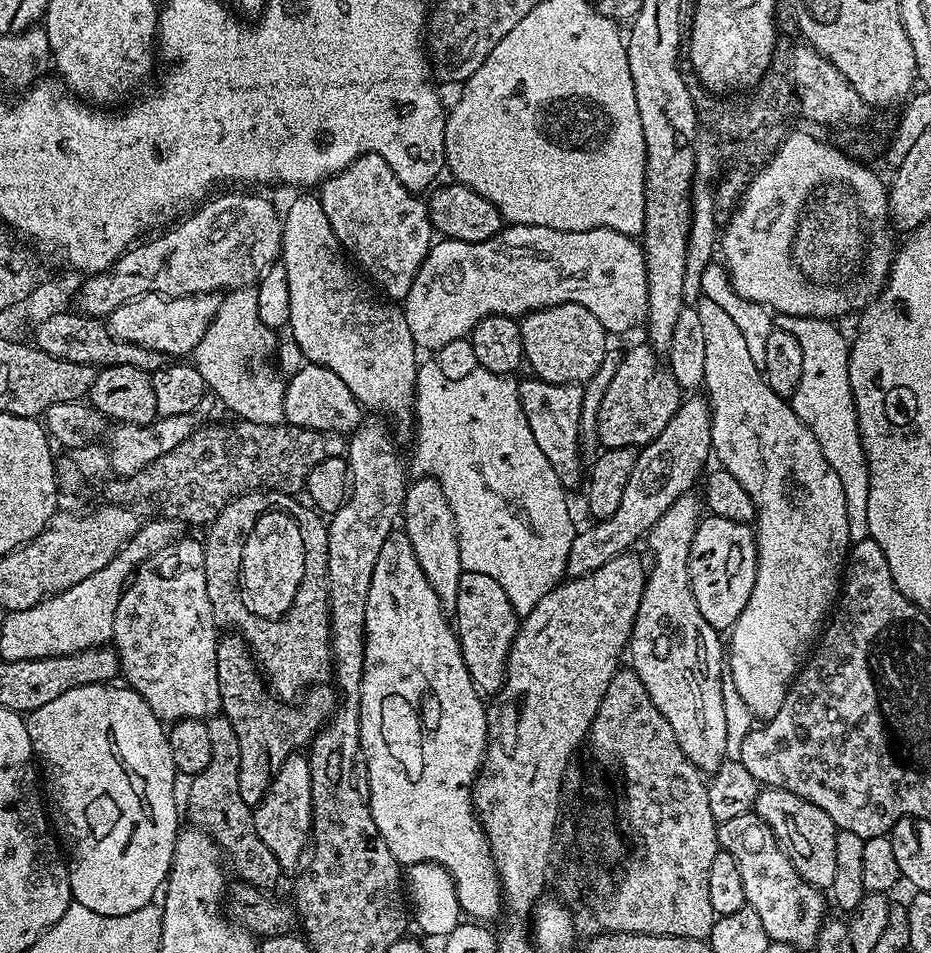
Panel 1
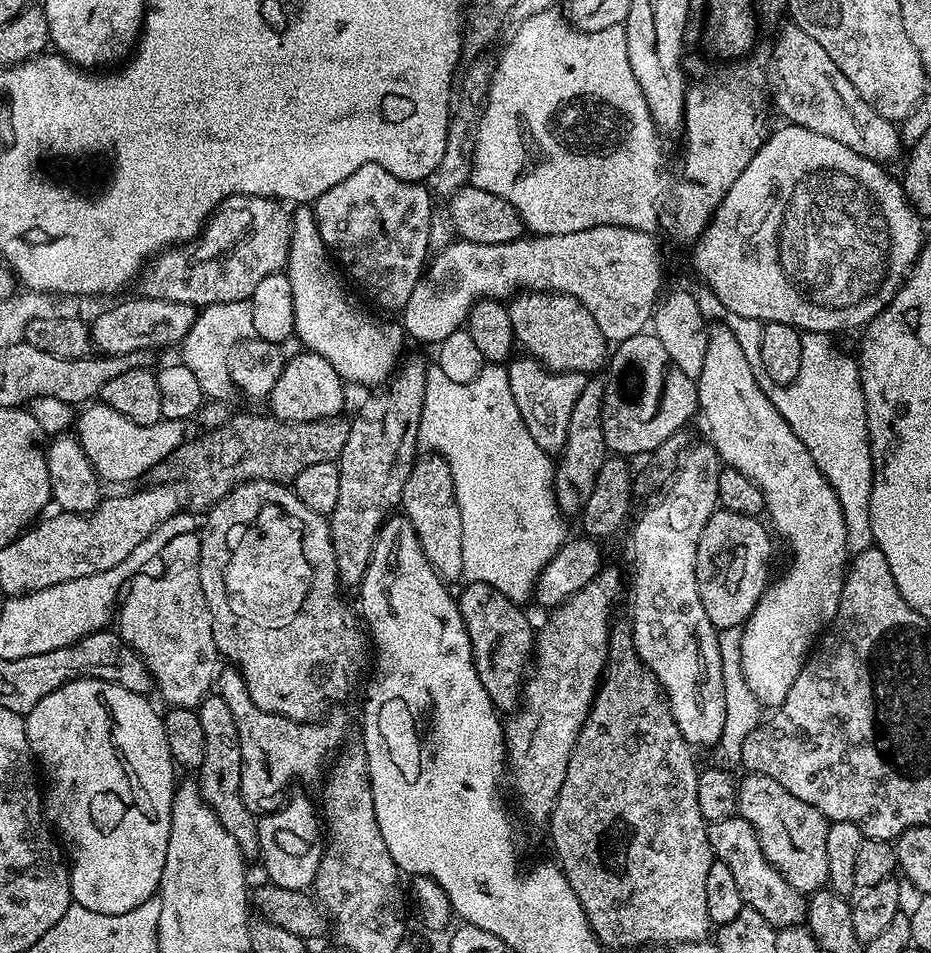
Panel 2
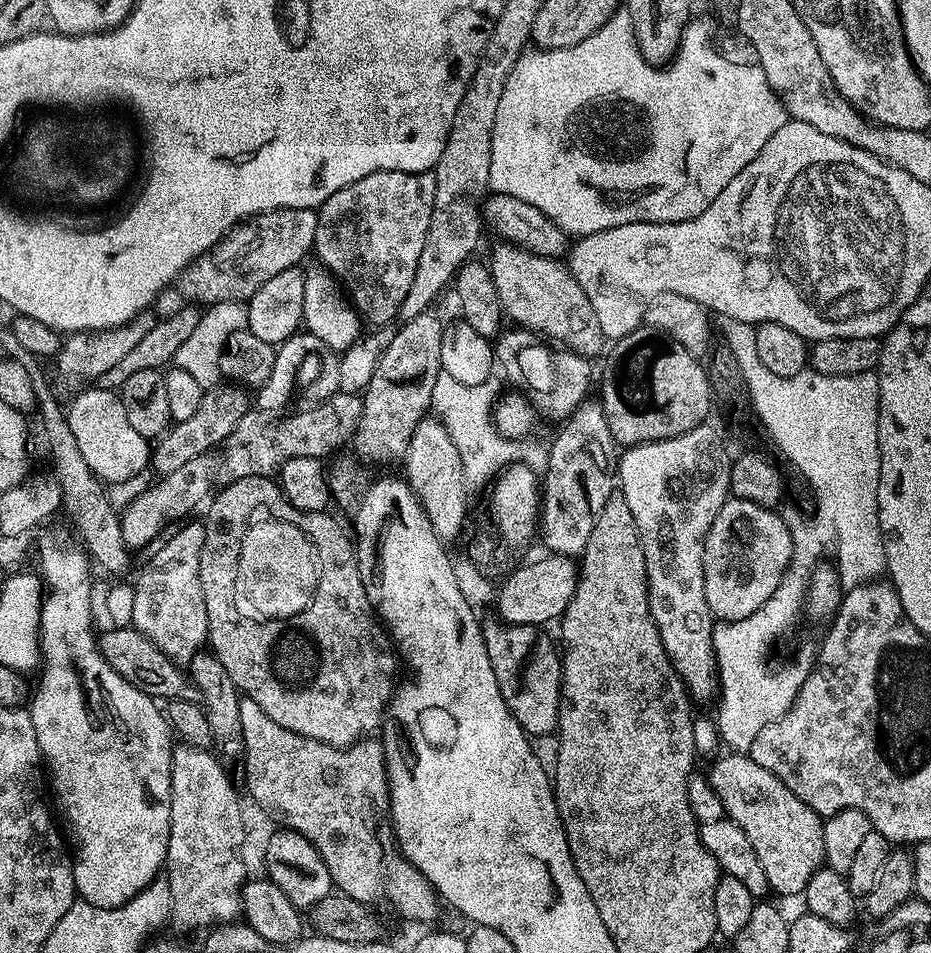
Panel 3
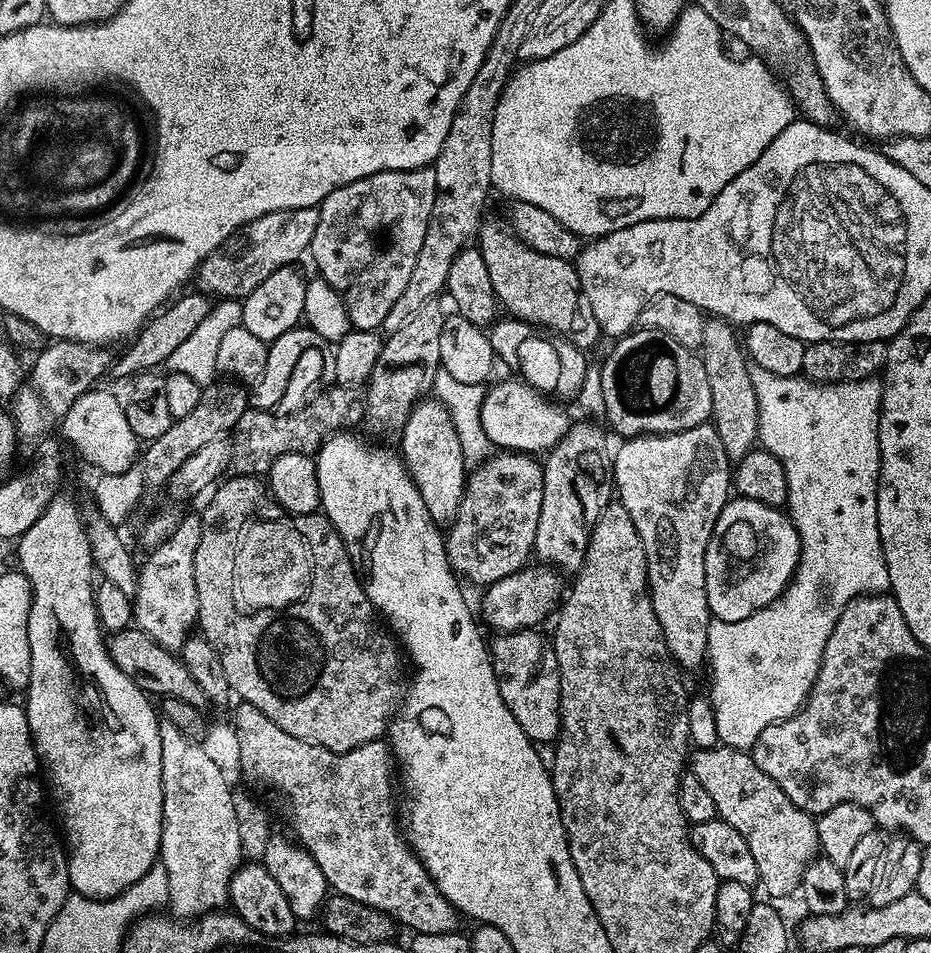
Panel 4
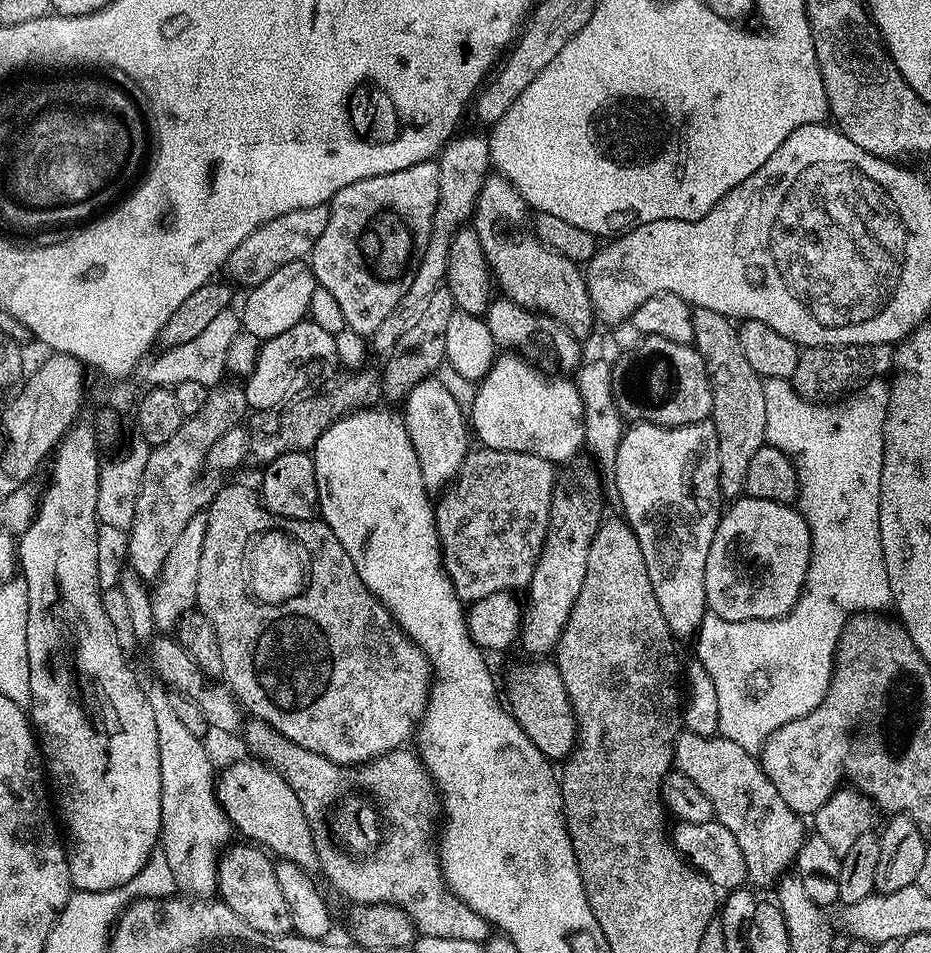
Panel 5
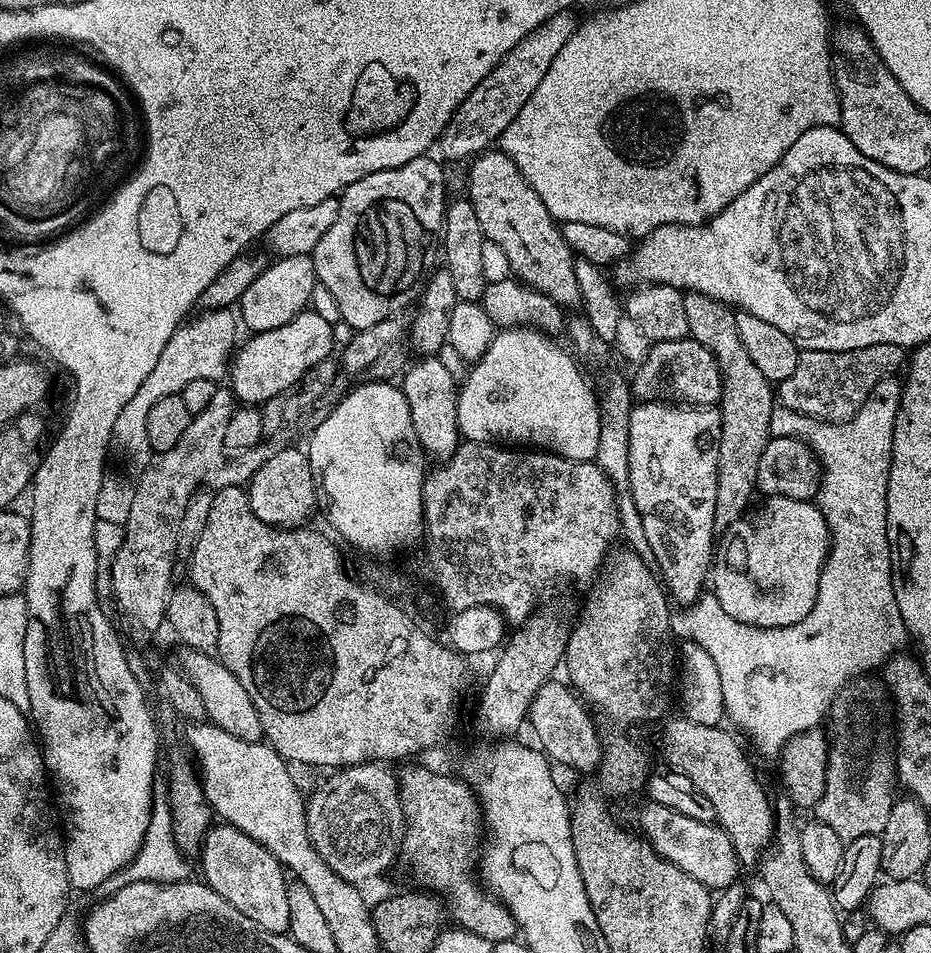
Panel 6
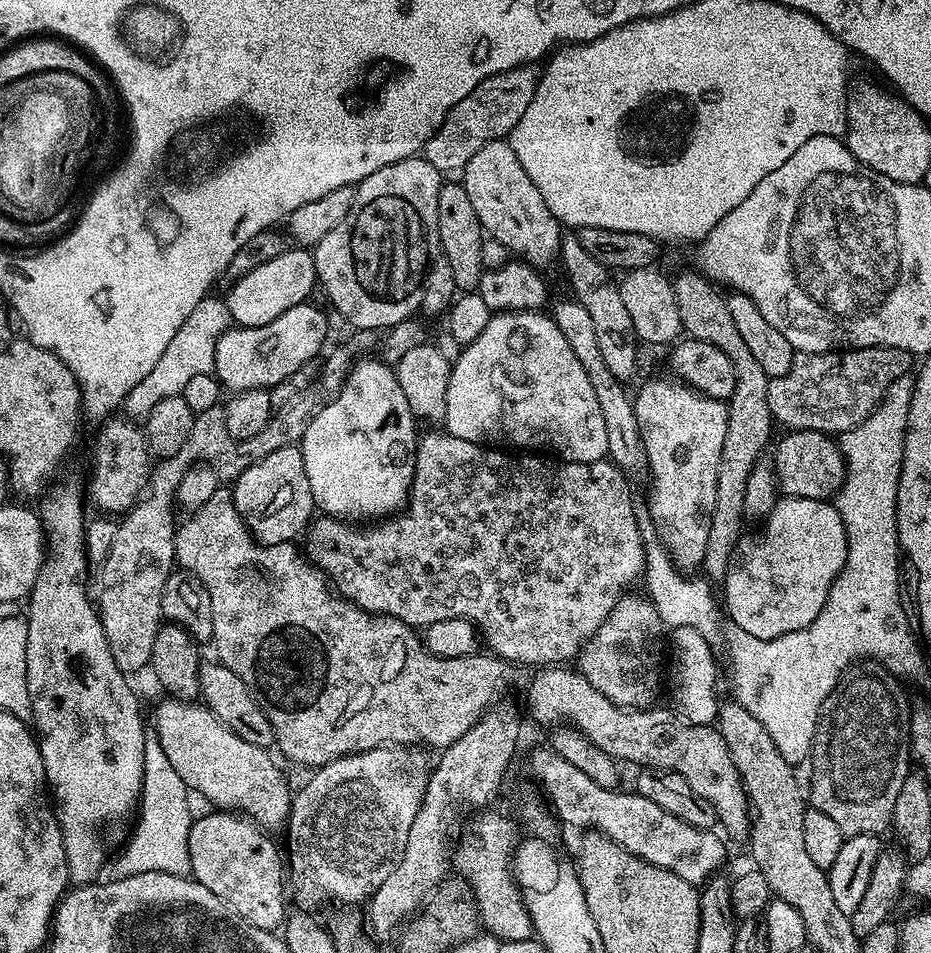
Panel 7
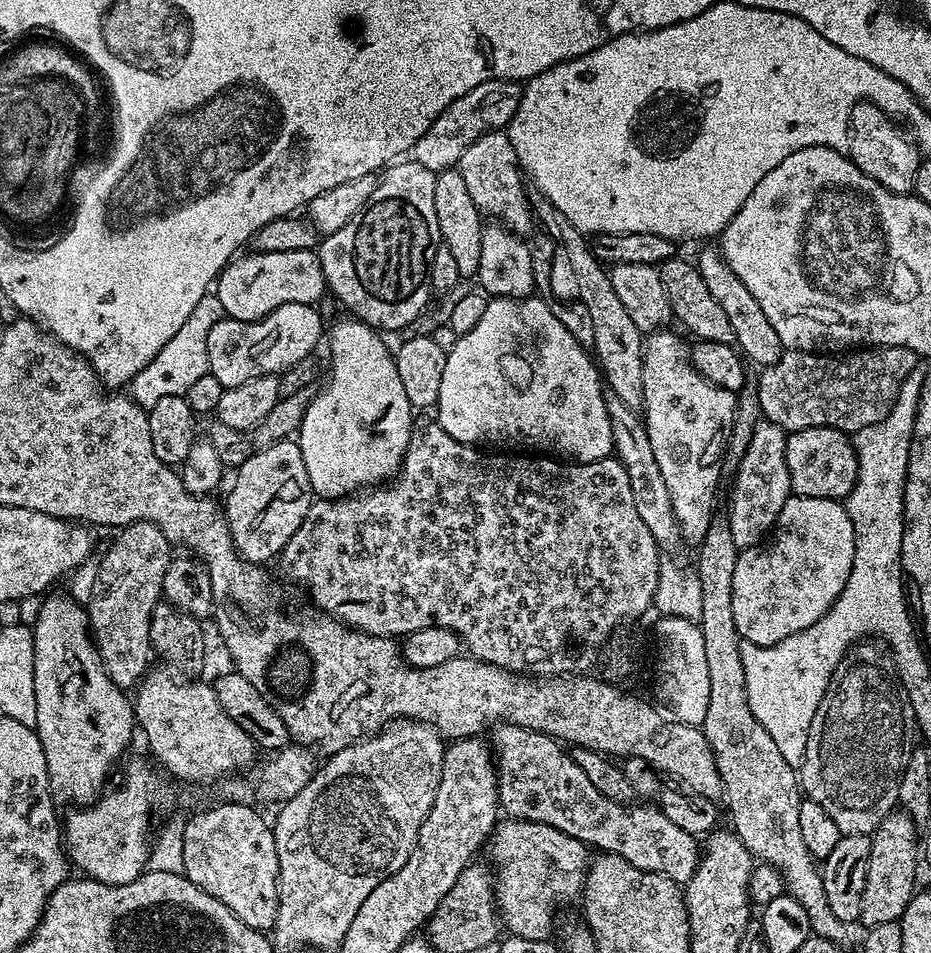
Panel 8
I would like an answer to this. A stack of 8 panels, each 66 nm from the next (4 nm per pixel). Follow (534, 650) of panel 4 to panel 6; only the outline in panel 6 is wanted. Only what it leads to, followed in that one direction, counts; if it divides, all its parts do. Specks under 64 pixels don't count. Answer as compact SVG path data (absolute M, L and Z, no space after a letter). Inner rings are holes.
M552 678L536 691L536 697L528 707L527 723L532 724L535 743L553 765L561 764L576 772L595 773L600 766L602 739L596 734L591 715L593 713L582 703L581 697L567 683L559 684L556 678Z

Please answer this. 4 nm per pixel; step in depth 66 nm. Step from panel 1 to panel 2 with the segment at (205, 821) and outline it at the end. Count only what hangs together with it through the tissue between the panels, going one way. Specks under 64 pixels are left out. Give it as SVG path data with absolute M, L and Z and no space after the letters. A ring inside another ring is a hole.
M219 694L205 696L198 711L202 722L202 734L206 734L206 758L198 769L200 793L204 801L215 810L222 826L226 826L230 834L234 834L245 857L255 857L260 850L260 843L256 837L257 817L250 810L246 810L240 797L242 746L238 742L238 722L234 722L230 706L226 706L226 702Z

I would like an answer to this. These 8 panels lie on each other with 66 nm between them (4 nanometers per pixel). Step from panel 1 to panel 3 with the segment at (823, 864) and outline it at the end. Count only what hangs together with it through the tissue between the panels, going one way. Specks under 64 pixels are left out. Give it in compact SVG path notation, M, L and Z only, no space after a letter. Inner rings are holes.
M724 754L720 761L710 771L710 779L718 798L722 798L724 815L733 820L746 834L758 862L768 879L768 885L773 893L780 896L799 897L806 890L810 878L824 864L824 847L822 846L822 830L824 820L806 802L802 802L770 770L762 770L758 762L754 762L747 754Z

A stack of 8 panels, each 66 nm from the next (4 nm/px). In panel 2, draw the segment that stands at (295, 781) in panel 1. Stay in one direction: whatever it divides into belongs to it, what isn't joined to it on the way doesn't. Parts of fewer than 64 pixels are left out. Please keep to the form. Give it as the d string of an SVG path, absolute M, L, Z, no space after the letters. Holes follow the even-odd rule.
M289 795L284 803L274 812L265 812L256 821L256 837L260 843L258 860L264 863L264 872L269 881L286 890L299 892L311 889L316 882L318 866L324 857L325 837L322 835L322 820L318 815L318 808L312 805L308 796Z

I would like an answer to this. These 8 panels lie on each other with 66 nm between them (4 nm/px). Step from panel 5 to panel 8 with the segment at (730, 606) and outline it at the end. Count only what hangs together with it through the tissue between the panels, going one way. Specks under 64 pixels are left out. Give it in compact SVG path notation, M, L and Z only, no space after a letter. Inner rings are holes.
M789 496L786 506L782 506L778 514L770 539L753 548L739 549L734 562L734 626L741 641L774 646L782 642L782 638L790 638L790 634L814 626L814 622L834 606L838 594L842 594L842 586L846 586L846 578L850 578L850 566L854 566L855 553L854 522L850 522L850 514L841 501Z

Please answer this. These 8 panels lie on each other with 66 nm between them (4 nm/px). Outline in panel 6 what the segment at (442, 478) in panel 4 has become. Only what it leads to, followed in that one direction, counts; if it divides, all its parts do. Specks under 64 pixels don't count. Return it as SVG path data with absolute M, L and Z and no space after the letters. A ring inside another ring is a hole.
M436 354L416 358L416 361L413 359L403 369L403 376L404 397L410 406L410 422L414 426L414 434L418 434L418 442L429 457L437 456L435 459L440 462L448 460L462 443L456 417L457 377Z

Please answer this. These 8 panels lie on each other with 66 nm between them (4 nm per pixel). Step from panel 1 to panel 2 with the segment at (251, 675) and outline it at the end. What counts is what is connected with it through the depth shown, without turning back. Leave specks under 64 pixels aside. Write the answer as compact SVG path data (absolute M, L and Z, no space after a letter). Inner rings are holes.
M235 666L219 669L218 694L224 699L226 706L230 706L234 722L238 722L238 742L242 746L240 797L246 810L253 814L276 811L286 799L289 791L287 788L295 780L319 781L325 771L326 761L333 755L337 745L345 739L343 736L348 724L344 720L301 722L262 710L252 701L250 690Z

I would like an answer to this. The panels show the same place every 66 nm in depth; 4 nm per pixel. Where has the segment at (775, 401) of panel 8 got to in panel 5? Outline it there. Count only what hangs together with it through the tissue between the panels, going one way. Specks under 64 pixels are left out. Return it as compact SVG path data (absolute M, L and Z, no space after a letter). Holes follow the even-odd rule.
M846 344L834 348L804 348L798 358L798 370L794 370L790 379L792 387L805 400L836 402L872 380L887 377L893 368L894 348L890 344Z

